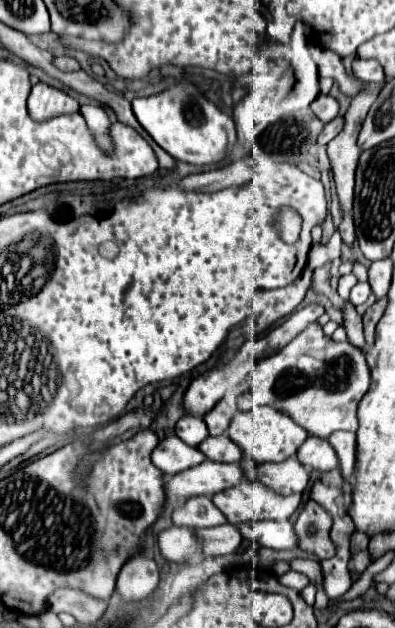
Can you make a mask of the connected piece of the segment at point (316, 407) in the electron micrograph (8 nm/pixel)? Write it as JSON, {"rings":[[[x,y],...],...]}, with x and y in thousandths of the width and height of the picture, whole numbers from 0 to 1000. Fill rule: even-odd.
{"rings":[[[797,511],[706,562],[646,578],[630,623],[651,645],[686,645],[732,661],[782,693],[823,699],[858,683],[904,686],[899,651],[929,626],[934,607],[924,559],[884,543],[843,543]]]}

